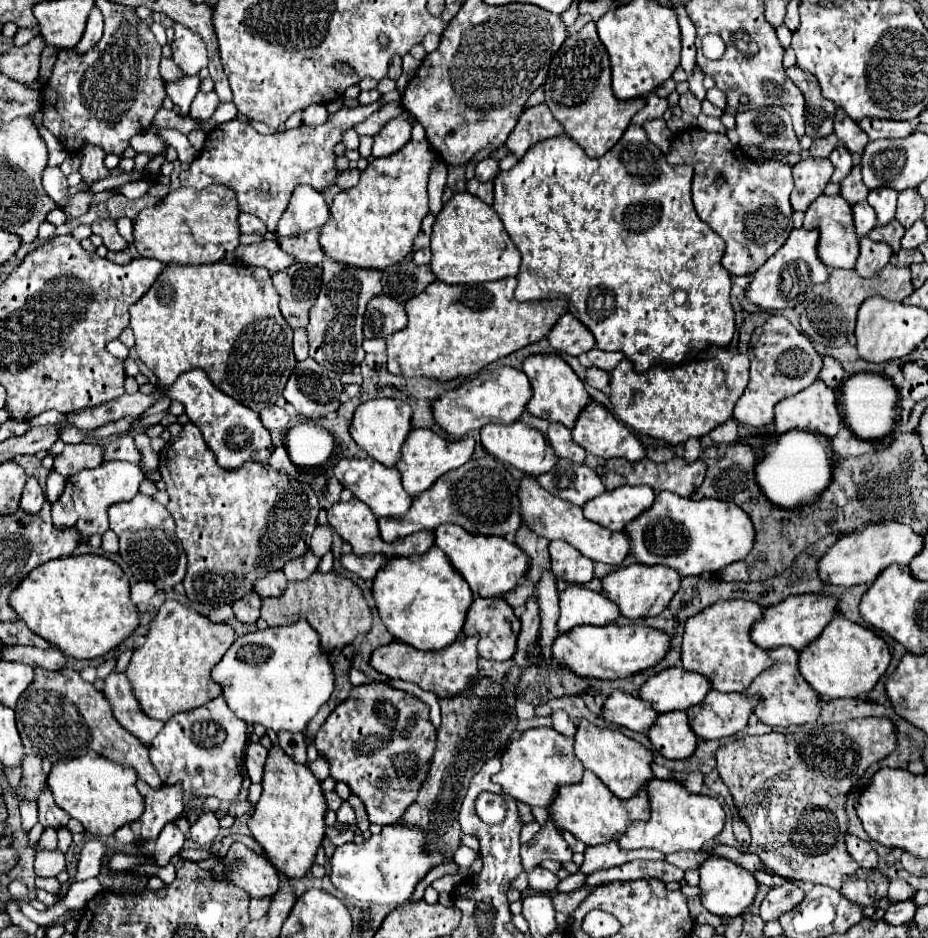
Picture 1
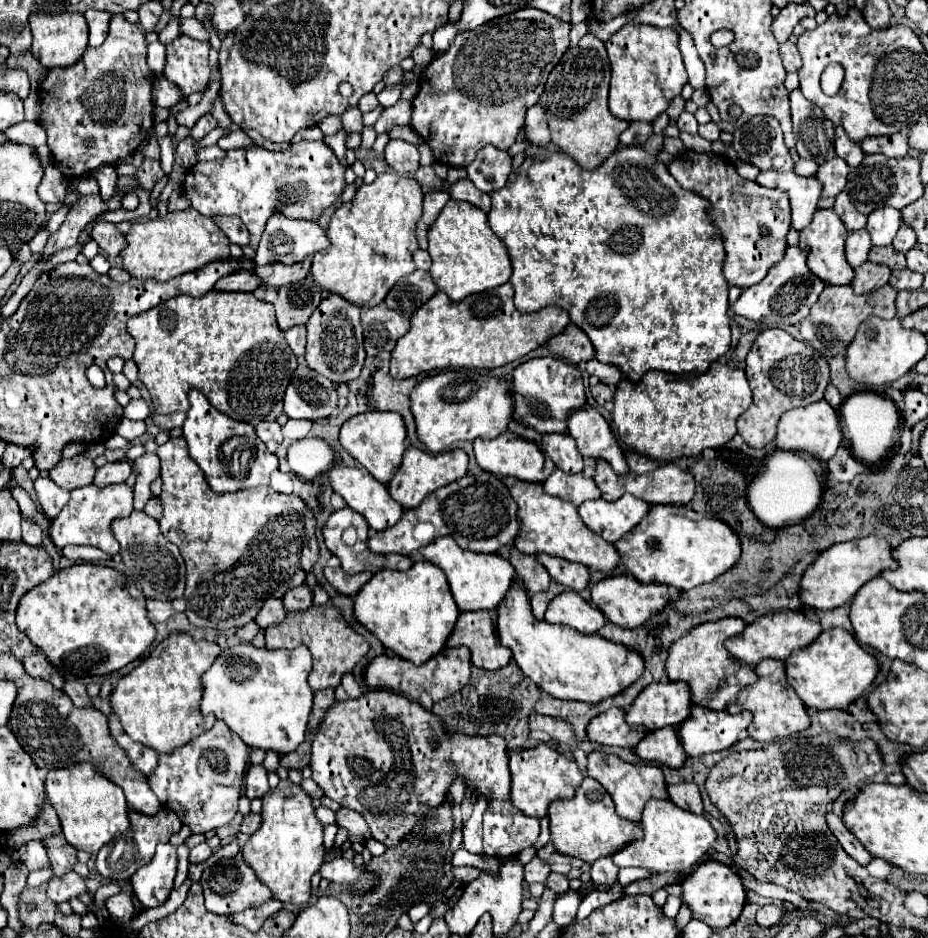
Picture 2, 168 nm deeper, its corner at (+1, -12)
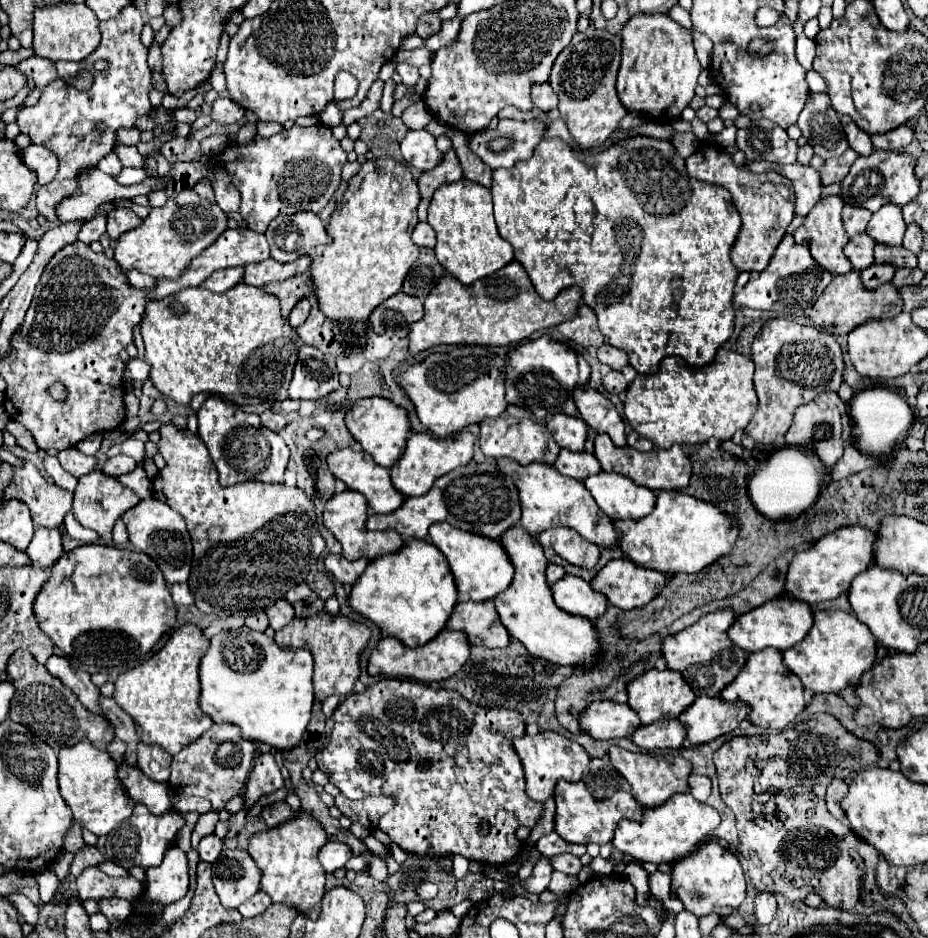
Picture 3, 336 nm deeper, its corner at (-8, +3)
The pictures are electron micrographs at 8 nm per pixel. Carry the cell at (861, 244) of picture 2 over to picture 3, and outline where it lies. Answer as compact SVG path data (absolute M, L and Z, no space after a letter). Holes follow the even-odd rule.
M866 232L850 238L850 242L844 246L844 254L850 258L854 270L862 270L874 262L874 240Z

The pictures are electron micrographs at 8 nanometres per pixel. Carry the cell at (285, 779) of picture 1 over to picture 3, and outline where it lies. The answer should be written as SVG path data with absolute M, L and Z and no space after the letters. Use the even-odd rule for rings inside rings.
M302 808L298 810L298 816L282 824L282 828L272 830L268 828L256 832L248 840L248 854L256 860L258 868L262 870L260 890L264 890L272 898L272 902L284 902L288 906L296 906L298 912L308 914L312 920L318 918L326 882L326 872L322 864L318 864L318 852L326 842L328 836L318 818Z

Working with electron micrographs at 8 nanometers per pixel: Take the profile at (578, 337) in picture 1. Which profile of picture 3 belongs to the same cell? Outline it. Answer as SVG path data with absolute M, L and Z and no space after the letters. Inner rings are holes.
M582 304L578 308L578 314L574 320L562 322L558 326L558 330L566 340L572 340L574 344L584 346L584 348L588 348L588 346L598 348L604 344L604 336L598 328L598 320L594 316L594 310L586 304Z

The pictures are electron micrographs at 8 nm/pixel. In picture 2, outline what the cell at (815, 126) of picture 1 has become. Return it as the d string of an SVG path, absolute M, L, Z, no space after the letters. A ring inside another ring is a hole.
M799 89L791 91L791 123L799 157L813 159L819 165L835 157L833 123L829 123L825 115L819 115L819 109L809 103Z

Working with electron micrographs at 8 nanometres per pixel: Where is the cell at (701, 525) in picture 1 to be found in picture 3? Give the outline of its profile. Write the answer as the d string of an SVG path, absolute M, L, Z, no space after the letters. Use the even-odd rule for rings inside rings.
M680 490L660 492L652 514L640 520L616 520L614 526L620 532L620 548L632 562L666 574L700 572L714 560L728 556L736 544L736 538L730 538L734 520L726 512Z

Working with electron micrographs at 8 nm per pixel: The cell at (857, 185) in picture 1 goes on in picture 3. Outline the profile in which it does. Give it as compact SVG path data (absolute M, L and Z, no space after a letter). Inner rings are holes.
M846 204L844 212L842 212L842 222L844 222L848 236L856 236L856 234L864 232L870 216L872 216L872 212L866 212L864 208L854 208L854 206Z

